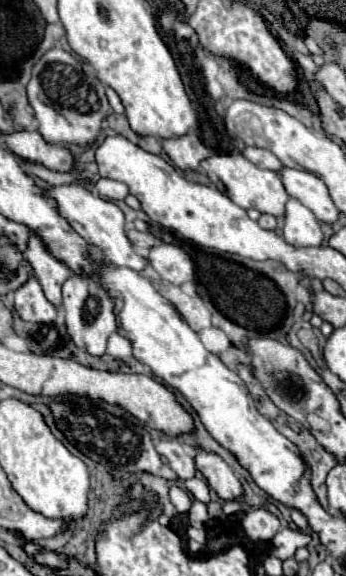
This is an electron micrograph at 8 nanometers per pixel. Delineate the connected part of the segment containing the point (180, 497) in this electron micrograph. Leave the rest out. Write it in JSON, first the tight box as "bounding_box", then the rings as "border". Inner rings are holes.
{"bounding_box":[169,487,191,513],"border":[[[173,487],[169,495],[171,495],[171,503],[175,505],[175,509],[177,509],[179,513],[187,513],[187,511],[189,511],[189,507],[191,507],[191,499],[189,499],[189,495],[185,493],[185,489],[181,489],[181,487]]]}

